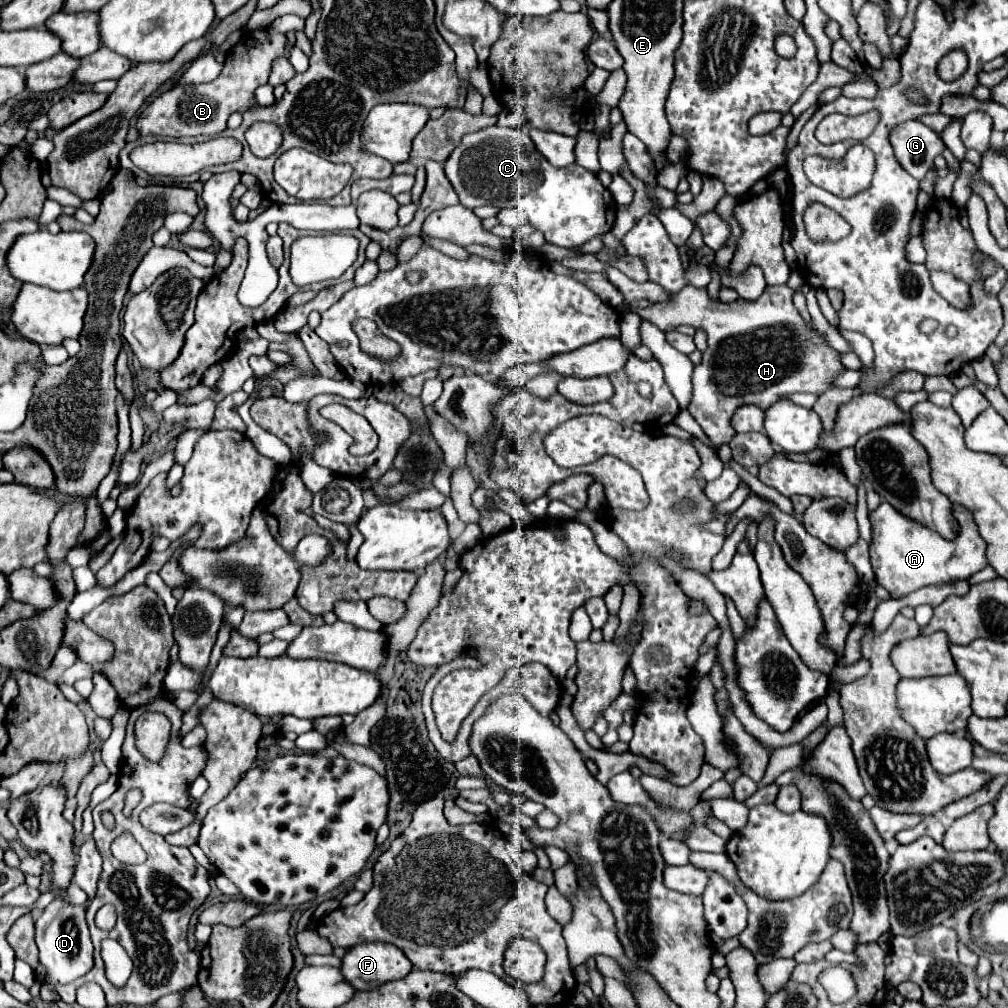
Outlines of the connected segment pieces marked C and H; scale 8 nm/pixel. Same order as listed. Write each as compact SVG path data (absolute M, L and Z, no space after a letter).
M493 125L465 135L461 145L447 159L445 175L455 187L461 205L469 209L475 209L479 205L495 205L501 209L519 207L525 211L529 223L535 225L539 231L543 231L547 243L553 243L557 247L581 247L595 235L607 233L611 229L611 223L615 221L615 199L607 189L603 189L597 175L589 173L579 165L571 165L563 169L551 167L547 159L535 149L529 135L519 129L505 129Z
M687 285L669 303L655 303L645 309L633 307L635 313L655 323L661 331L669 331L675 325L705 329L709 347L693 371L693 399L687 411L715 447L729 443L735 435L731 417L737 407L755 403L761 409L769 409L783 395L821 395L835 389L835 379L847 371L841 363L841 353L829 347L825 337L803 321L793 307L791 295L793 289L779 285L767 287L757 301L737 299L733 303L721 303L709 297L707 287Z

